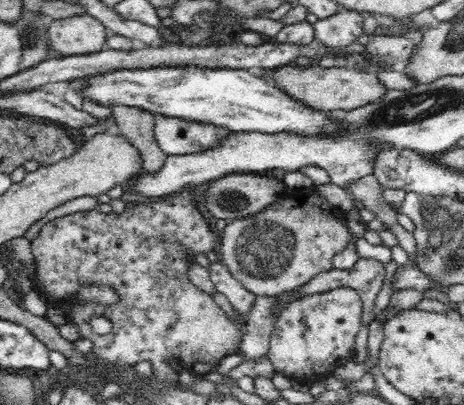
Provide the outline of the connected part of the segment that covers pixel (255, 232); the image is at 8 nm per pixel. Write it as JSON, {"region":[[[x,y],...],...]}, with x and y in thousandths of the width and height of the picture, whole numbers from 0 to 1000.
{"region":[[[666,462],[588,521],[494,546],[476,580],[472,642],[524,711],[552,731],[586,733],[644,714],[679,679],[718,664],[720,630],[739,625],[752,600],[746,531]]]}

